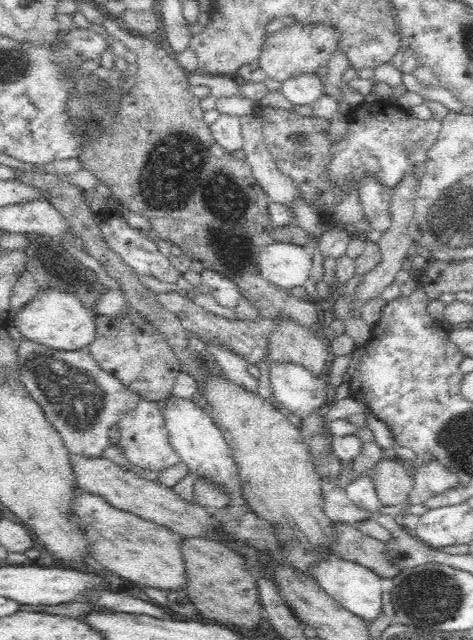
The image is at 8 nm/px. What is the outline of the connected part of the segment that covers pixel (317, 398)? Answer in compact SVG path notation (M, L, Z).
M273 363L270 368L272 400L279 406L288 409L293 415L305 418L309 413L318 411L326 402L326 378L313 375L306 367L299 363Z

